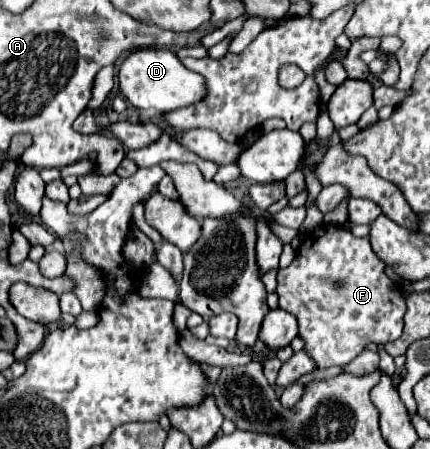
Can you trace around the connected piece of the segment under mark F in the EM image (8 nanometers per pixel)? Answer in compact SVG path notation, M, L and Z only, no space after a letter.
M321 224L315 232L303 238L295 260L287 268L279 268L277 294L279 308L291 312L299 322L299 336L305 340L305 350L315 360L317 368L329 368L335 364L347 364L359 356L369 342L387 344L401 336L405 300L397 282L391 282L385 272L385 264L373 252L369 238L353 236L345 226Z

